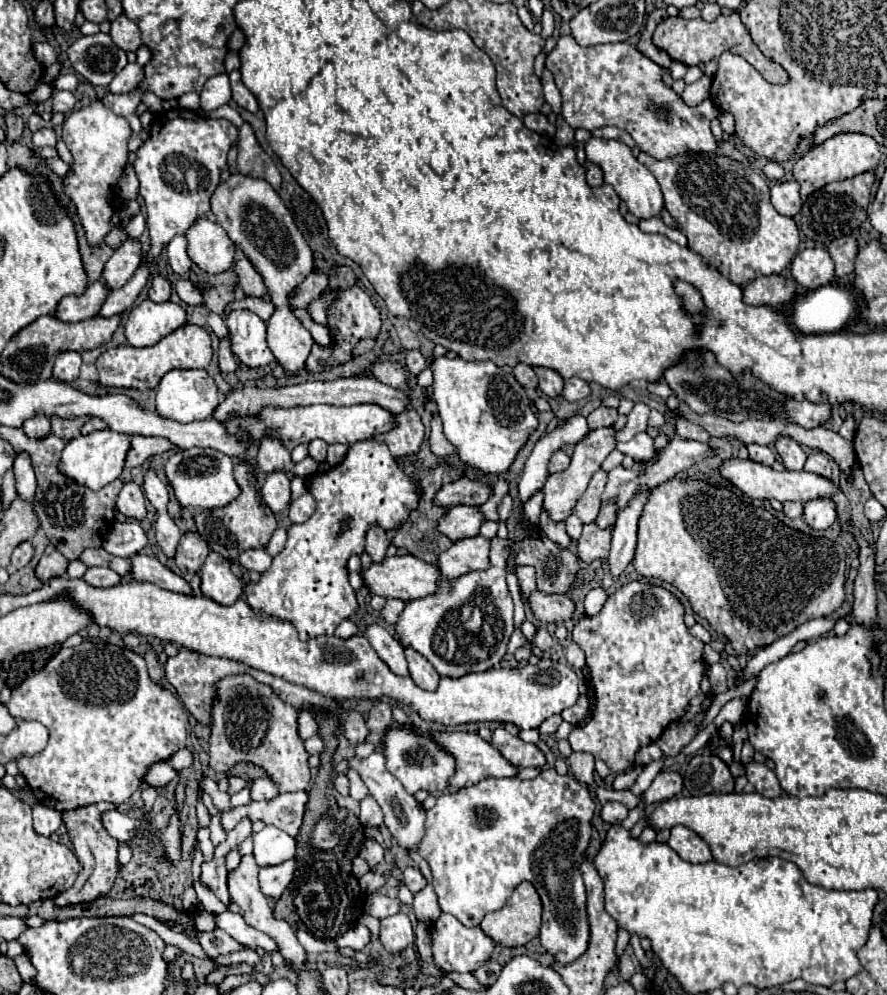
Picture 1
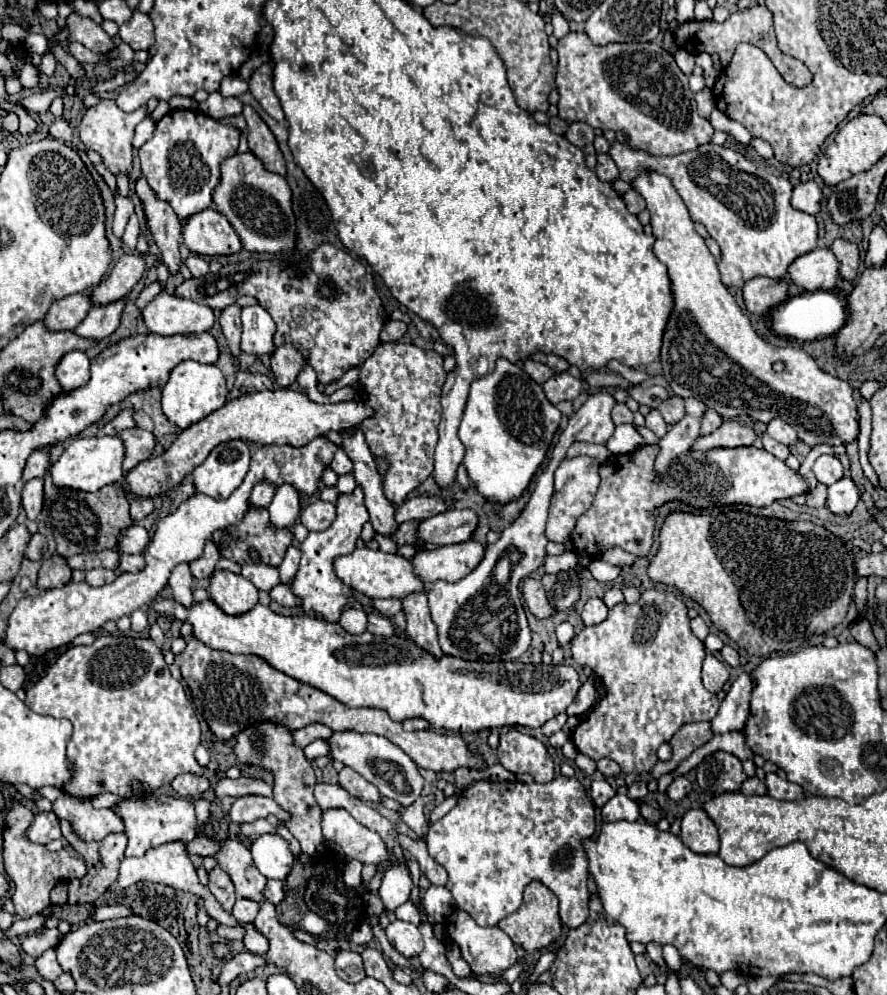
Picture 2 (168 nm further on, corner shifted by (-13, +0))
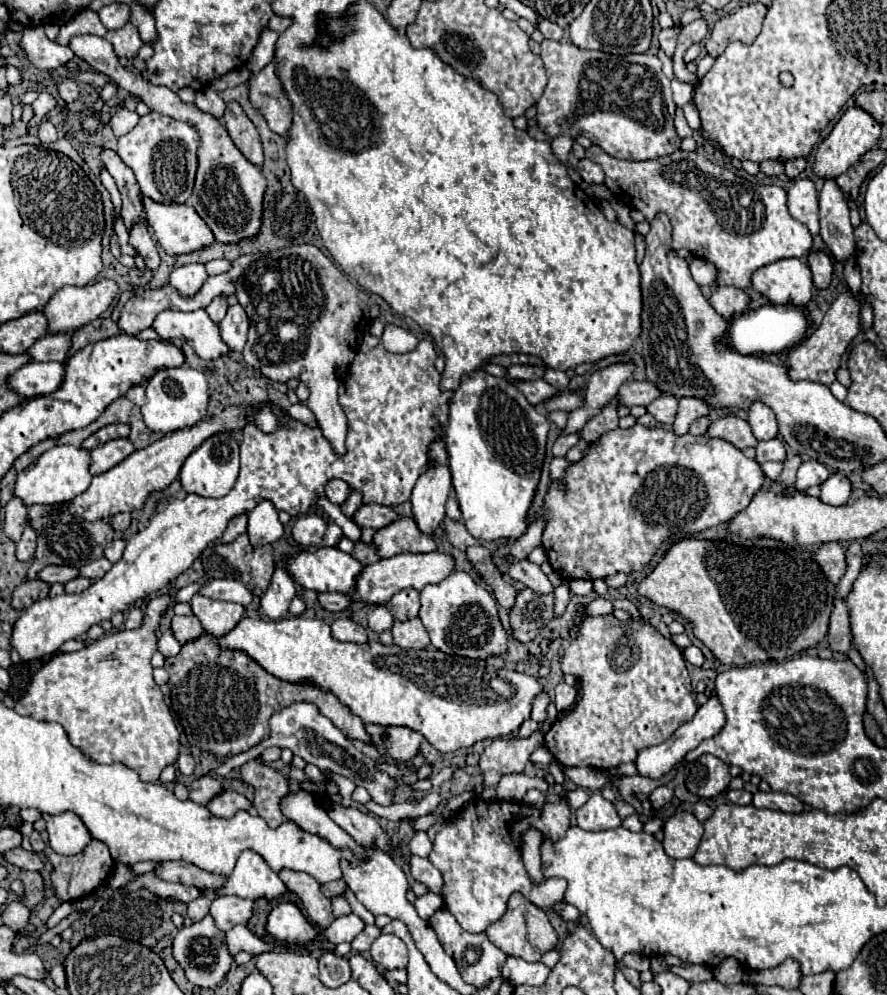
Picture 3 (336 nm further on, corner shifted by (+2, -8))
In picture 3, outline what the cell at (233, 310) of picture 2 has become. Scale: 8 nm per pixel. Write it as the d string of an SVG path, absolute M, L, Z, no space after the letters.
M216 296L208 306L206 306L206 312L210 314L210 318L220 324L224 314L226 314L226 308L228 308L228 298L226 296Z

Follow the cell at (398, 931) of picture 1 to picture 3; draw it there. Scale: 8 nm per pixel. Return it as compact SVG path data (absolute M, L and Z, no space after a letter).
M380 934L376 942L370 946L370 956L376 964L386 970L392 968L406 968L408 964L408 950L406 944L398 936Z

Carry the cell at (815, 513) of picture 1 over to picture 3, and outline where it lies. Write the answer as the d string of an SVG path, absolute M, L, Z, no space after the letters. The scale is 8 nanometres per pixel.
M836 472L822 484L820 498L824 498L824 502L828 502L832 506L842 506L844 502L848 502L850 490L852 490L852 486L850 486L850 480L846 478L846 474Z

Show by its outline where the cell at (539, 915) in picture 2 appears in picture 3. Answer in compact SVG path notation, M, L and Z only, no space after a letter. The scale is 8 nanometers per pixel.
M514 892L508 900L508 910L506 914L492 922L488 928L486 928L486 934L490 938L490 942L494 942L504 954L508 956L516 956L516 958L522 958L526 962L538 962L542 958L544 952L550 952L556 948L558 944L558 934L556 930L552 928L546 912L538 906L534 906L530 900L526 900L522 894Z

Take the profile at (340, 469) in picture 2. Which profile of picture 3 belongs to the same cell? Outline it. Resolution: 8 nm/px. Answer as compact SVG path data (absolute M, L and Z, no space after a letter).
M332 480L332 482L328 482L328 486L326 486L326 496L328 496L328 500L330 502L334 502L334 504L338 504L338 506L342 506L344 502L346 502L346 498L350 496L350 486L346 484L346 482L340 482L340 480Z

